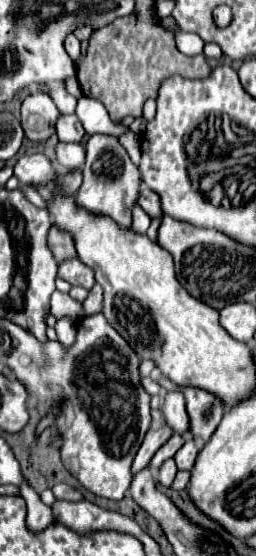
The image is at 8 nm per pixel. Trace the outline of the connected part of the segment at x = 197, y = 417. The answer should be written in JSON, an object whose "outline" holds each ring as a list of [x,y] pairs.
{"outline":[[[182,388],[182,392],[186,396],[192,436],[208,442],[222,420],[222,402],[216,396],[210,396],[210,392],[200,392],[200,388]]]}

